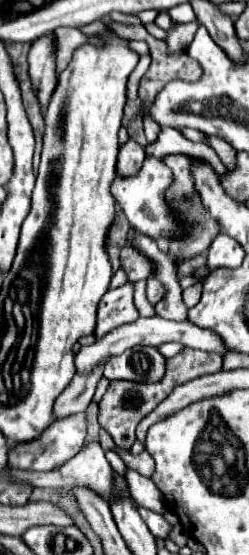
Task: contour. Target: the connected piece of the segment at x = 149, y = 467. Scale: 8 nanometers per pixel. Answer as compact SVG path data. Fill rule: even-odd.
M144 449L138 457L130 455L130 451L118 451L118 455L124 459L124 463L126 463L128 467L136 469L138 473L142 473L142 475L146 475L146 477L150 477L152 471L154 471L154 467L156 467L156 463L152 463L152 455L148 455L146 449Z

